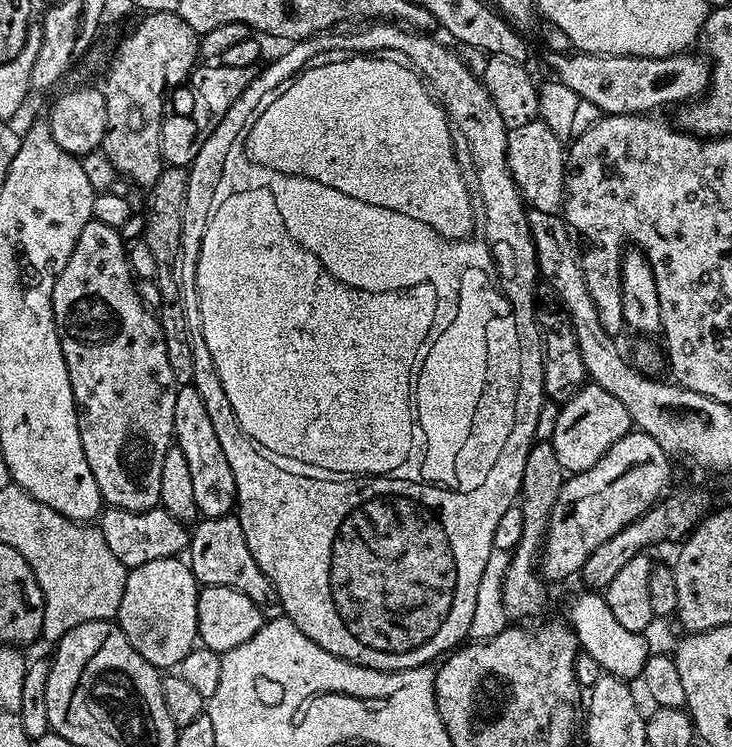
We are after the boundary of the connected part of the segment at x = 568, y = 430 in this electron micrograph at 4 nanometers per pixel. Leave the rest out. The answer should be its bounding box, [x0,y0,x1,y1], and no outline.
[550,382,634,474]

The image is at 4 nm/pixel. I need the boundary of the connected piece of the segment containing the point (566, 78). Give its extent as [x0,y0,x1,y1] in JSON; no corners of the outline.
[547,52,711,116]

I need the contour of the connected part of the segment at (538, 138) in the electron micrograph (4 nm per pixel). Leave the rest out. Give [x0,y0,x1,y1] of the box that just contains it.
[507,118,567,214]

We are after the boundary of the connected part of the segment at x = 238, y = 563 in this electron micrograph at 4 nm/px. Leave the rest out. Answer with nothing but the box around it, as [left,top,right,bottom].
[186,514,284,618]

